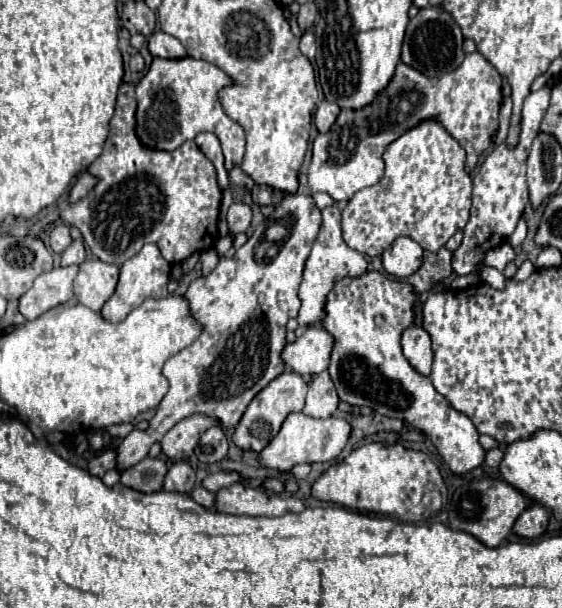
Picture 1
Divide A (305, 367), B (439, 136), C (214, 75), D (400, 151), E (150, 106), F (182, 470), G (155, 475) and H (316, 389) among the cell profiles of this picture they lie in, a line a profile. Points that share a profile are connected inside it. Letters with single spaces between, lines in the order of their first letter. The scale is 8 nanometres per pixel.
A
B D
C E
F
G
H

